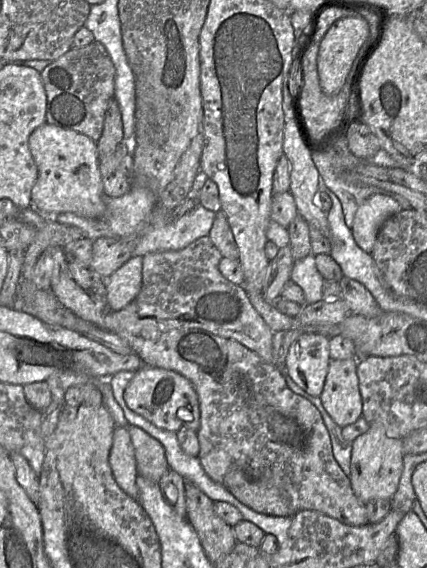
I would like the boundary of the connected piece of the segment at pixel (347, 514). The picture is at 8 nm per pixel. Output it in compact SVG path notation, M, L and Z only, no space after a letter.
M49 248L47 250L47 254L53 258L52 261L49 261L51 291L63 306L73 311L77 316L81 317L86 322L91 323L101 329L115 333L117 336L119 336L123 341L125 341L129 345L129 347L143 361L144 364L175 371L181 374L182 376L184 376L192 383L194 390L198 396L199 409L200 409L200 425L198 430L196 431L198 443L199 443L199 449L200 449L197 458L199 459L200 464L204 469L204 471L206 472L206 474L213 481L222 484L222 481L226 473L232 467L238 467L244 471L248 471L250 476L253 476L253 478L259 484L263 485L260 486L260 488L256 486L246 487L245 489L243 489L244 494L241 496L241 499L239 499L242 503L244 503L245 505L247 505L256 512L271 516L294 517L299 511L314 510L351 526L363 526L369 523L367 518L365 503L362 503L359 500L359 498L355 495L349 478L344 474L344 472L342 471L342 469L340 468L339 464L337 463L337 461L333 456L331 439L328 430L323 422L322 416L320 415L316 407L313 404L311 404L307 399L295 394L293 391L291 391L288 388L283 374L276 365L265 362L256 353L252 352L251 350L247 349L246 347L244 347L243 345L239 344L234 340L226 339L201 330L184 331L184 330L174 329L165 333L161 333L157 336L145 337L145 336L129 333L125 330L111 330L109 328L106 328L104 326L104 317L110 314L112 310L110 310L109 312L101 310L94 303L94 301L79 286L76 285L76 283L74 282L74 280L72 279L69 273L68 261L65 256L63 248L54 248L54 249Z

